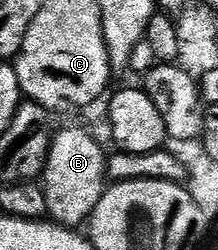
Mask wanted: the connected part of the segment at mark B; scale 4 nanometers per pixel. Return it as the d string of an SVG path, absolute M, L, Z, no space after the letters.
M85 129L56 131L41 177L45 203L49 205L47 215L54 223L79 230L90 221L93 210L97 210L97 202L101 202L109 187L108 159L108 153L103 153L102 146Z

